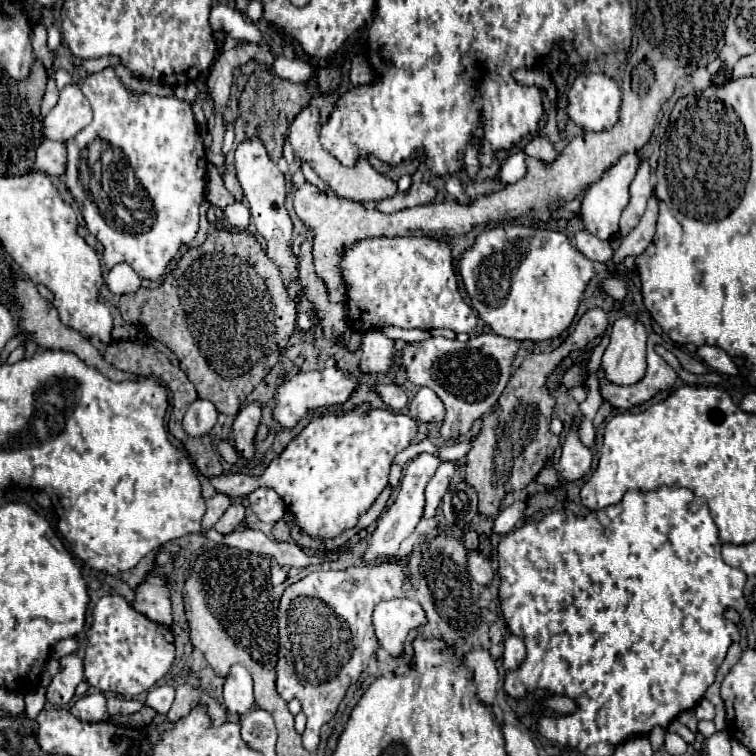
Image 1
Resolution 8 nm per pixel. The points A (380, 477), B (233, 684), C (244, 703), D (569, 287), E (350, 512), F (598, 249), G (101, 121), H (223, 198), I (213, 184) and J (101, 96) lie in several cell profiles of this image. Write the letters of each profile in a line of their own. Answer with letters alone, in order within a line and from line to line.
A E
B C
D
F
G J
H I

